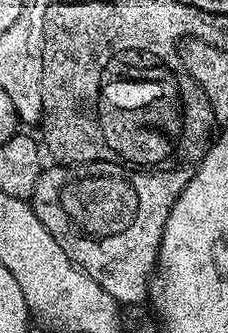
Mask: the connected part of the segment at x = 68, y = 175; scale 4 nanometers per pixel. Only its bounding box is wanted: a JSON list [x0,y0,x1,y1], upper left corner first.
[29,161,192,305]

